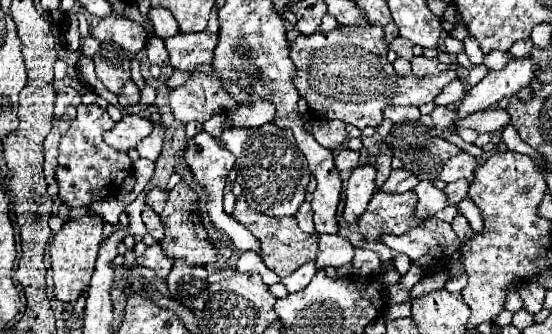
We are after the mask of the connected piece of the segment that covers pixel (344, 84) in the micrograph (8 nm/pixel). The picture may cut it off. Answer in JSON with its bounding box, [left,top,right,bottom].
[290,26,458,130]

